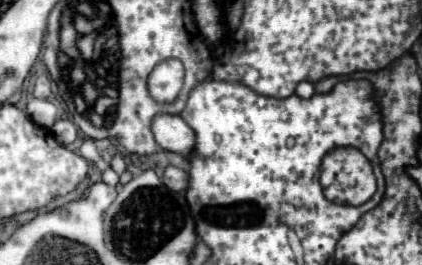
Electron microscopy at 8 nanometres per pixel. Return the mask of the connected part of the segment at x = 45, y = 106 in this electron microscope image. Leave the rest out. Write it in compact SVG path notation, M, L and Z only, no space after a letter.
M31 98L27 104L27 112L31 116L31 120L41 126L41 128L53 128L55 120L57 120L57 108L53 102L49 100L39 100L39 98Z

